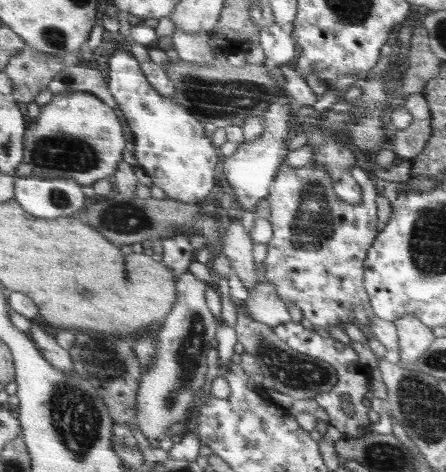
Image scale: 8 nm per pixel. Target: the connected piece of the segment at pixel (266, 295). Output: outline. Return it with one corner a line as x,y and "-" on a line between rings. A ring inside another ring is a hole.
260,281
248,295
247,300
239,304
251,319
273,329
291,321
288,307
281,301
276,285

